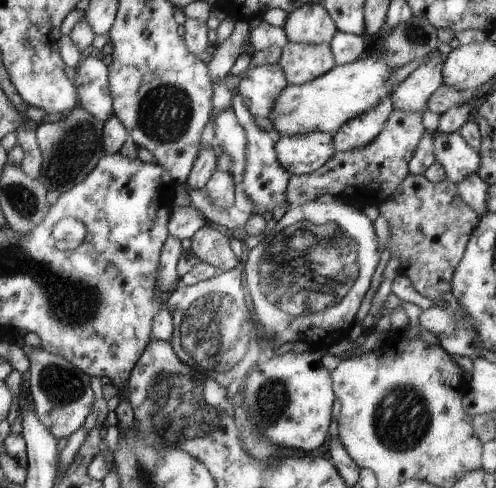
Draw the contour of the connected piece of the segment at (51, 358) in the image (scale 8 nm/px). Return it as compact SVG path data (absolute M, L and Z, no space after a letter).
M41 346L30 348L28 352L30 384L29 392L34 400L38 420L54 435L54 438L69 437L83 426L86 416L92 412L94 392L90 387L90 377L80 368L70 364L61 356L46 352Z

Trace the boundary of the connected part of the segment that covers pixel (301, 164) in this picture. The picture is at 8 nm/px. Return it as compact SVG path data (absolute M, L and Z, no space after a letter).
M311 132L306 134L294 134L294 136L282 136L275 142L275 152L282 168L291 175L305 175L314 172L317 168L324 166L337 151L334 146L332 133Z

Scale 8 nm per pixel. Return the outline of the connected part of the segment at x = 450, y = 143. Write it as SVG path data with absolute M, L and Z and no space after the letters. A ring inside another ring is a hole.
M457 132L437 133L434 138L434 158L444 166L447 180L458 183L480 166L480 153L470 148Z

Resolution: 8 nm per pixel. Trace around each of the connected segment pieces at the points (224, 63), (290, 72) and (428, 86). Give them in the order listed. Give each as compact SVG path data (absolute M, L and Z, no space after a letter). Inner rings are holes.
M236 21L234 30L228 38L220 44L216 44L211 48L212 60L208 62L208 76L212 80L212 84L216 80L222 80L236 62L236 59L241 55L242 44L246 42L249 35L249 21Z
M288 41L282 49L279 65L288 84L304 84L336 66L329 44L304 44Z
M440 49L432 52L432 57L415 69L392 92L393 108L402 112L424 112L427 110L428 98L434 92L440 91L443 85L442 69L444 59Z

